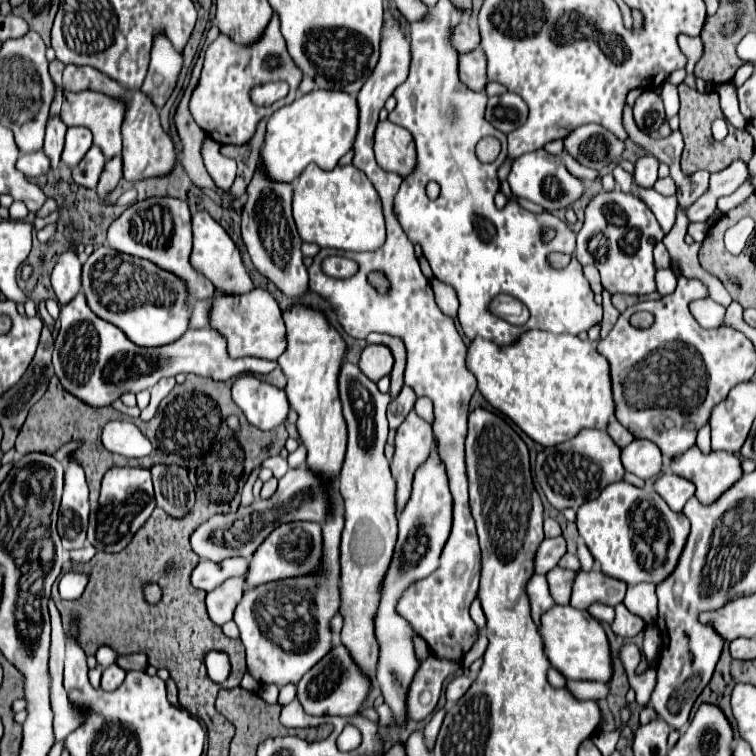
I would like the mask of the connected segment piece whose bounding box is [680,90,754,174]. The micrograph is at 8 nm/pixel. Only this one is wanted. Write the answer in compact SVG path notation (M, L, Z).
M692 90L692 116L690 114L680 114L680 132L684 136L684 152L682 152L682 170L686 174L692 174L696 170L708 170L708 172L720 172L728 168L736 158L744 158L748 162L752 158L754 142L752 136L746 130L732 128L728 124L728 136L718 142L712 136L712 122L716 118L724 118L720 106L718 106L718 94L716 92L706 92L700 94L698 90Z

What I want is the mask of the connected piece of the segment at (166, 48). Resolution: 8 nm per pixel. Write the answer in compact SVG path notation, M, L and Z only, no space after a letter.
M164 36L156 38L152 48L150 70L140 92L144 92L154 102L154 106L162 108L174 90L180 68L182 68L182 54L174 50L170 40L166 40Z

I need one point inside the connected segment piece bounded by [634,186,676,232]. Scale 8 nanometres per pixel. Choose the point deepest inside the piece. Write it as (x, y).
(664, 207)

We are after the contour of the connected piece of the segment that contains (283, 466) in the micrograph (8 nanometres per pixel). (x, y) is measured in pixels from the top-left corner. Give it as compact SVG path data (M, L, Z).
M272 456L272 458L264 460L262 466L264 466L264 468L270 468L276 478L282 478L282 476L286 474L286 470L288 470L288 462L286 462L282 456Z

